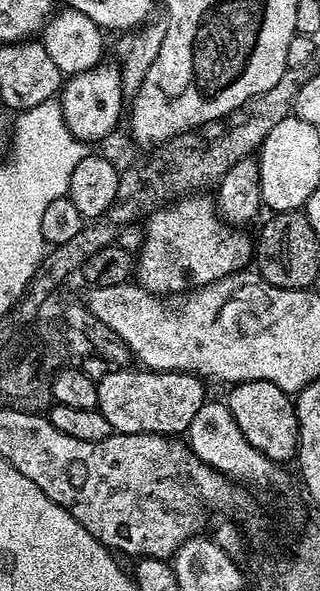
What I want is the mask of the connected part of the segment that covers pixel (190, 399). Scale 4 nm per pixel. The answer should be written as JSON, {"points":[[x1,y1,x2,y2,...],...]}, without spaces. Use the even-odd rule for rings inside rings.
{"points":[[113,367,106,378,96,381,96,408,102,418,110,422,113,433,145,432,173,438,187,433,190,422,194,422,198,410,202,410,206,402,205,381,191,372,153,372,130,367]]}

